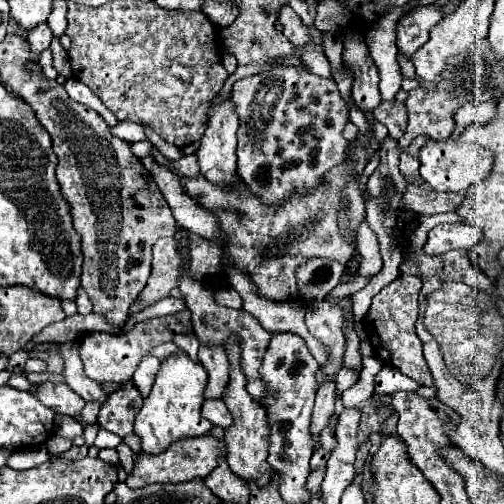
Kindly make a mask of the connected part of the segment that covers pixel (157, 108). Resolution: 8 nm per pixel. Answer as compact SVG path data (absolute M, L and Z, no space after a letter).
M68 1L68 29L66 35L72 39L72 45L68 49L70 61L72 61L72 71L74 71L74 79L82 81L84 85L88 85L100 99L102 103L120 119L120 121L134 121L134 123L148 123L166 143L172 143L176 147L184 147L190 143L200 141L202 137L202 129L206 129L206 101L212 101L216 97L216 93L222 89L224 81L228 79L228 71L222 65L222 39L220 39L220 31L214 23L210 23L210 19L200 13L200 11L166 11L162 7L158 7L154 1L144 3L144 1L110 1L106 5L100 5L98 9L90 9L86 5L78 5L74 1Z

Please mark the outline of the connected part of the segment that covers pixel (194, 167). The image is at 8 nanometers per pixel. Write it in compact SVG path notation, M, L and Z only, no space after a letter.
M184 155L178 161L168 161L166 165L160 165L160 167L166 171L172 171L172 173L182 173L182 177L198 177L200 175L196 155Z

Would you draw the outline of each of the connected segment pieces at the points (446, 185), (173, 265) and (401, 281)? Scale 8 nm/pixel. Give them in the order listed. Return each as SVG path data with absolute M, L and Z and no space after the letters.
M454 139L446 141L428 141L420 151L420 175L422 179L438 191L460 191L464 193L468 185L482 181L492 169L492 153L480 145L458 145Z
M160 239L154 245L154 257L152 257L152 275L144 287L144 291L138 295L138 299L144 303L138 309L130 307L128 319L130 315L142 311L144 307L164 299L170 295L170 291L176 287L176 279L178 279L178 271L180 269L180 257L176 253L176 241L172 239Z
M400 275L392 283L388 283L374 299L366 315L364 331L368 333L370 345L374 347L374 353L388 363L390 367L396 367L406 377L414 379L418 385L434 385L432 373L426 365L426 359L422 355L422 343L416 337L412 325L418 315L418 293L420 293L420 277L412 275Z

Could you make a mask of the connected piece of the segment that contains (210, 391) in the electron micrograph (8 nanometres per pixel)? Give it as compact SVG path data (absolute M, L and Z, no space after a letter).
M200 345L198 351L200 361L208 369L208 387L206 387L206 399L220 397L226 383L228 383L228 359L222 345Z

